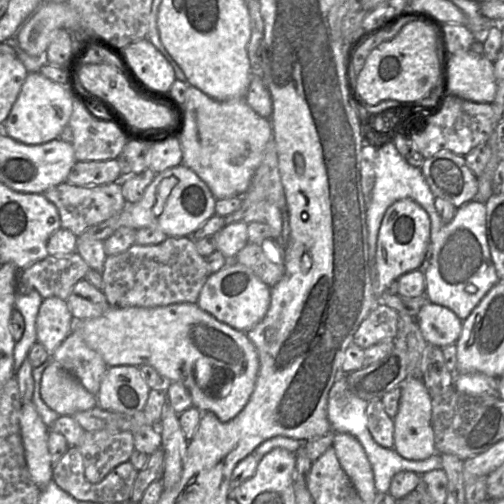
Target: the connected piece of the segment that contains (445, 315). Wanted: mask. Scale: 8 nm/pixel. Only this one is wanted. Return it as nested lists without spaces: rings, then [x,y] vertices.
[[[433,303],[423,306],[415,321],[426,343],[440,348],[457,342],[463,324],[453,311]]]

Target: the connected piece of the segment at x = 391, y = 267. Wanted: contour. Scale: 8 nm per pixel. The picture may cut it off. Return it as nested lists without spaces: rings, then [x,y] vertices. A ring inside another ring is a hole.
[[[410,198],[397,200],[383,216],[377,240],[375,258],[375,293],[387,291],[389,285],[402,275],[421,269],[430,244],[431,222],[428,213]]]

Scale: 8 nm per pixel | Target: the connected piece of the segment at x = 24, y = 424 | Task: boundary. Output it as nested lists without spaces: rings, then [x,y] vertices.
[[[32,401],[23,403],[20,428],[29,473],[34,483],[43,490],[53,479],[48,449],[50,428],[43,422]]]

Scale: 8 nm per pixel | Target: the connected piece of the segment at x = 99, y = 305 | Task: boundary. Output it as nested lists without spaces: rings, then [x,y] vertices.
[[[85,279],[74,285],[66,301],[74,320],[97,318],[110,308],[104,292]]]

